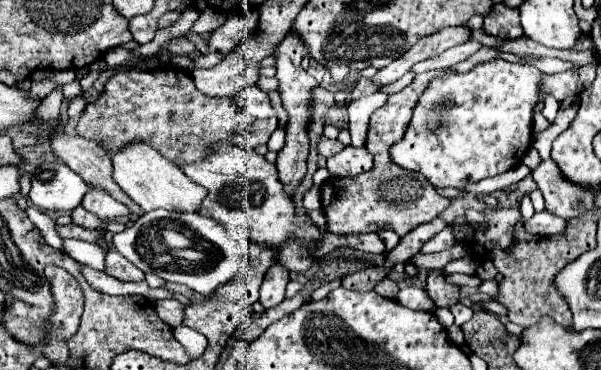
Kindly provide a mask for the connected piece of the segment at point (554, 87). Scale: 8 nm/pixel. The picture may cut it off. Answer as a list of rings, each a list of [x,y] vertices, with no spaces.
[[[572,72],[572,78],[566,78],[566,74],[544,74],[542,78],[542,86],[540,86],[540,100],[534,108],[534,112],[542,112],[544,108],[544,98],[546,96],[554,96],[558,102],[562,102],[568,96],[576,94],[576,84],[578,84],[578,74]]]

